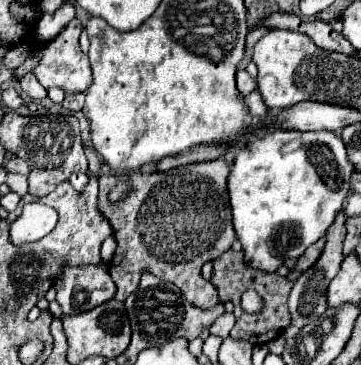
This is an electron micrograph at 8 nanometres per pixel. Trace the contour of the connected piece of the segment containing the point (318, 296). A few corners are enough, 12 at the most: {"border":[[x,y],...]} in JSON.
{"border":[[345,214],[327,230],[315,266],[295,280],[289,294],[295,338],[327,310],[327,286],[339,272]]}

